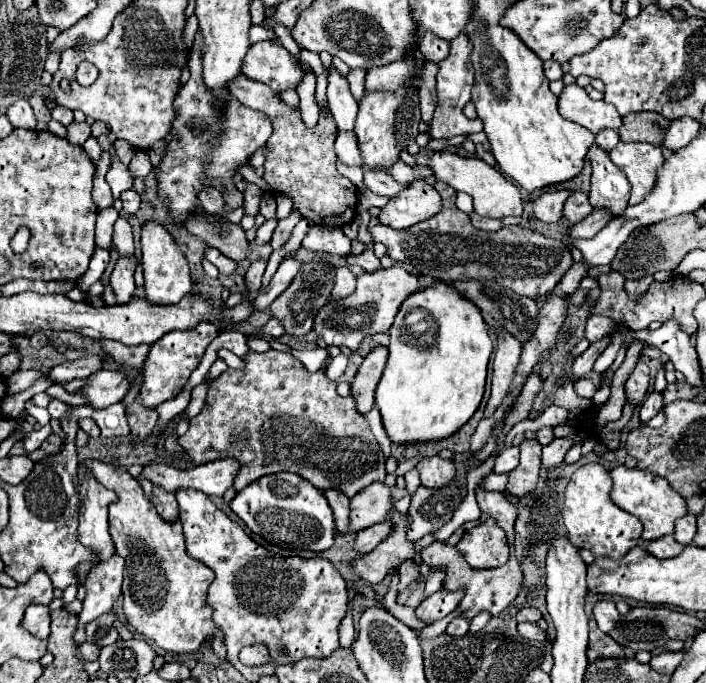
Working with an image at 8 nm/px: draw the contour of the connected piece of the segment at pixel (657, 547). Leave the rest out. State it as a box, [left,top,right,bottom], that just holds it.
[647,535,685,559]

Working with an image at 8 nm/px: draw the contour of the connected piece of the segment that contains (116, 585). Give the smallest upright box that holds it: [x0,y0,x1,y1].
[73,555,125,645]

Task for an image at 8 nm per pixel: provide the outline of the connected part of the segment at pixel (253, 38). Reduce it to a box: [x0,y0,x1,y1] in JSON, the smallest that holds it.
[249,25,277,45]

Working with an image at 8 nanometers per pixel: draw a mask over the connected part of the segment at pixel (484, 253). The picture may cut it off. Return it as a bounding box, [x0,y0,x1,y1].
[369,181,571,299]

